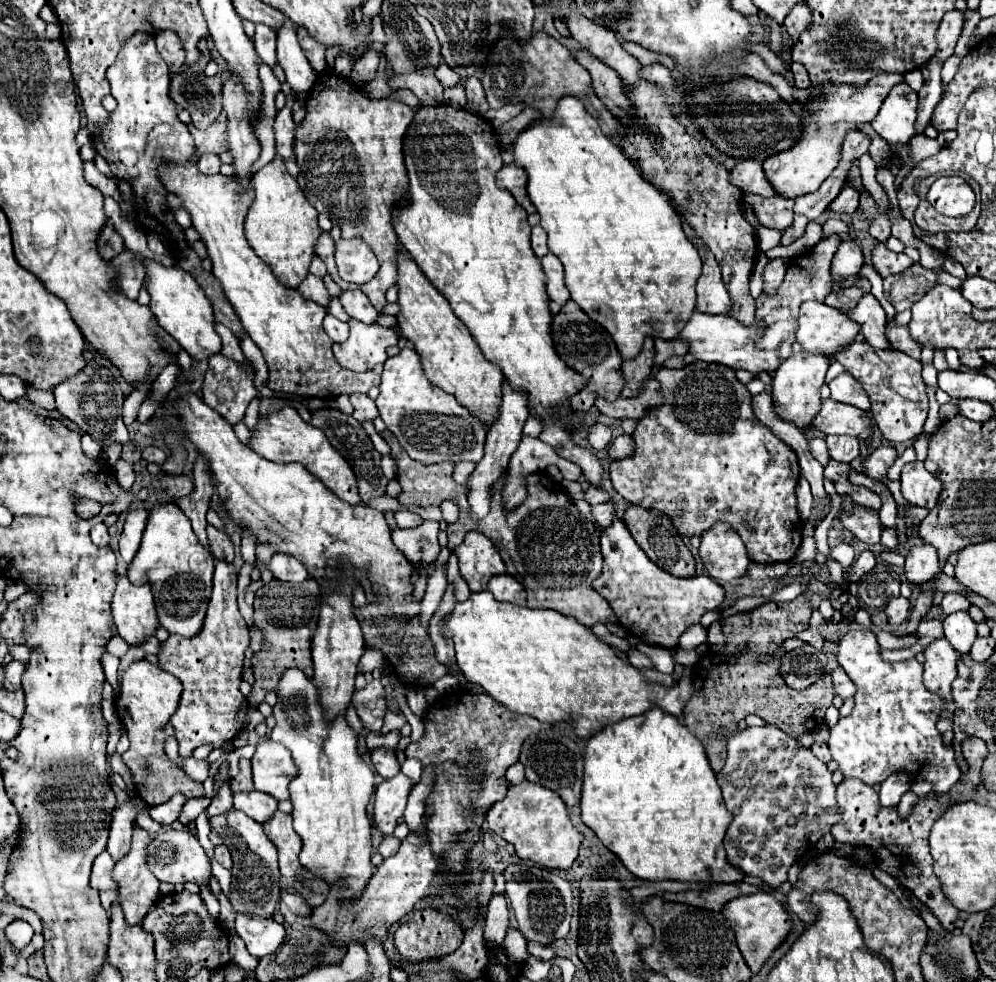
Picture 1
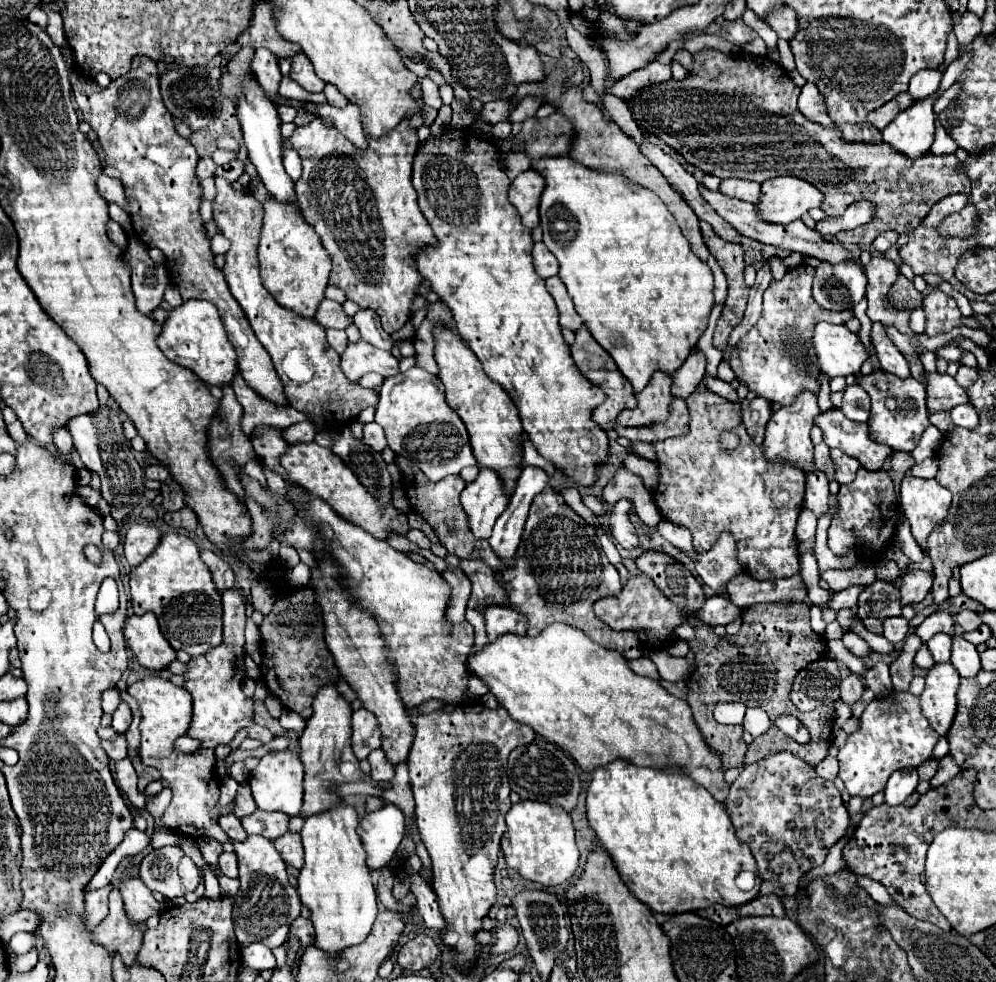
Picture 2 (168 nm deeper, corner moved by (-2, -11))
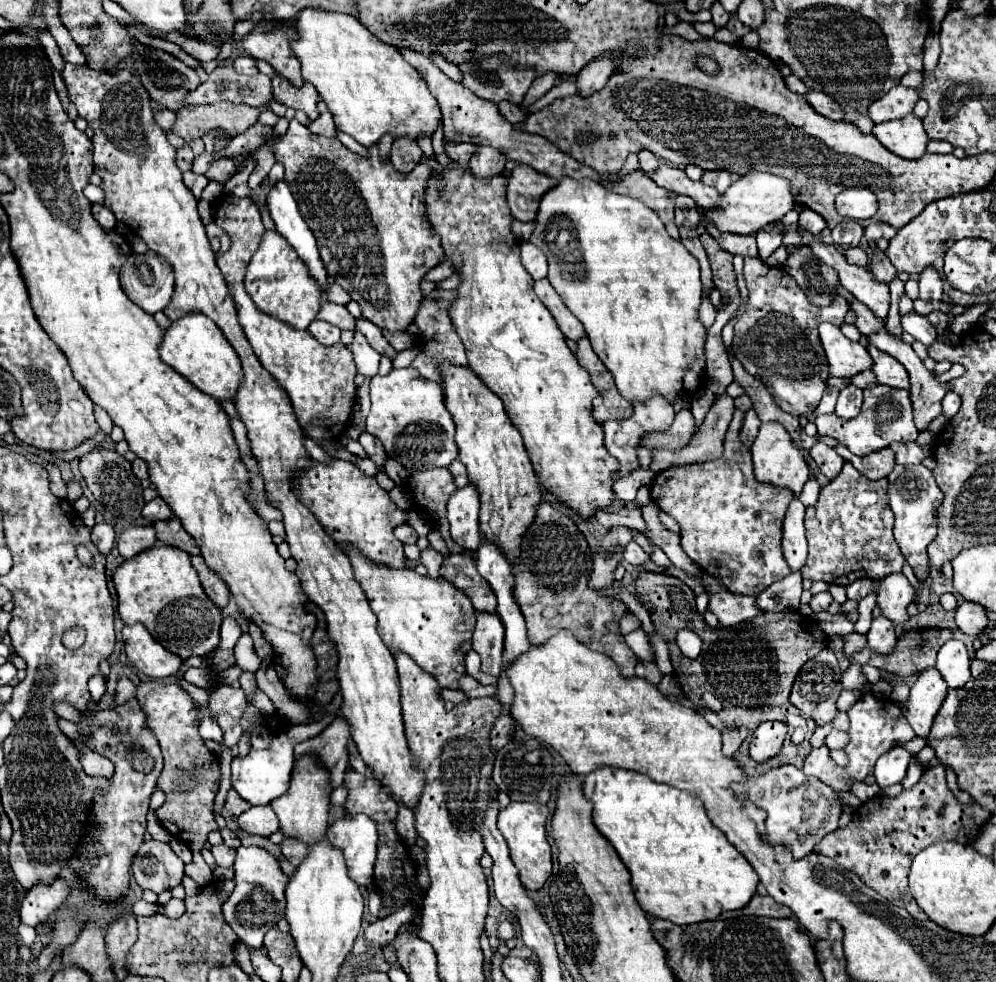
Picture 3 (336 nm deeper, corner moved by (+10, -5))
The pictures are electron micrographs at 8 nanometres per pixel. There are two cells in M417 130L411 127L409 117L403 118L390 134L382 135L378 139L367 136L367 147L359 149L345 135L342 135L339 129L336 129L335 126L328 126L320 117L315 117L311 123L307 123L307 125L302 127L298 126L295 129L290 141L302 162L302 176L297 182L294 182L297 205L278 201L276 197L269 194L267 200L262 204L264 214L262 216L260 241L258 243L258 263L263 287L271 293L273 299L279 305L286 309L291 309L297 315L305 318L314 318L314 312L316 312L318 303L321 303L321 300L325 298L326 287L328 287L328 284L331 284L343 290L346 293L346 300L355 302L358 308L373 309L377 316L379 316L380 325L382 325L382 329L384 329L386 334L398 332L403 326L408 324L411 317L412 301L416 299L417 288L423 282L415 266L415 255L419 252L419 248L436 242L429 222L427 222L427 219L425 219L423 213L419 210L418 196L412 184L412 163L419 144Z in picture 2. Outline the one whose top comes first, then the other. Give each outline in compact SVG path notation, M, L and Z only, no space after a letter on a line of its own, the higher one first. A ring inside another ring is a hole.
M315 117L311 123L298 126L290 138L302 162L302 176L294 182L298 210L329 253L332 269L328 284L343 290L346 300L355 302L358 308L373 309L388 335L408 324L412 301L423 282L415 266L415 255L419 248L436 242L429 222L419 210L412 184L412 163L419 144L417 130L411 127L409 117L403 118L390 134L378 139L367 136L367 147L359 149L335 126Z
M269 194L262 206L264 214L258 243L258 263L263 287L282 307L305 318L314 318L318 303L325 298L328 287L332 269L329 253L313 226L306 223L297 205L278 201Z

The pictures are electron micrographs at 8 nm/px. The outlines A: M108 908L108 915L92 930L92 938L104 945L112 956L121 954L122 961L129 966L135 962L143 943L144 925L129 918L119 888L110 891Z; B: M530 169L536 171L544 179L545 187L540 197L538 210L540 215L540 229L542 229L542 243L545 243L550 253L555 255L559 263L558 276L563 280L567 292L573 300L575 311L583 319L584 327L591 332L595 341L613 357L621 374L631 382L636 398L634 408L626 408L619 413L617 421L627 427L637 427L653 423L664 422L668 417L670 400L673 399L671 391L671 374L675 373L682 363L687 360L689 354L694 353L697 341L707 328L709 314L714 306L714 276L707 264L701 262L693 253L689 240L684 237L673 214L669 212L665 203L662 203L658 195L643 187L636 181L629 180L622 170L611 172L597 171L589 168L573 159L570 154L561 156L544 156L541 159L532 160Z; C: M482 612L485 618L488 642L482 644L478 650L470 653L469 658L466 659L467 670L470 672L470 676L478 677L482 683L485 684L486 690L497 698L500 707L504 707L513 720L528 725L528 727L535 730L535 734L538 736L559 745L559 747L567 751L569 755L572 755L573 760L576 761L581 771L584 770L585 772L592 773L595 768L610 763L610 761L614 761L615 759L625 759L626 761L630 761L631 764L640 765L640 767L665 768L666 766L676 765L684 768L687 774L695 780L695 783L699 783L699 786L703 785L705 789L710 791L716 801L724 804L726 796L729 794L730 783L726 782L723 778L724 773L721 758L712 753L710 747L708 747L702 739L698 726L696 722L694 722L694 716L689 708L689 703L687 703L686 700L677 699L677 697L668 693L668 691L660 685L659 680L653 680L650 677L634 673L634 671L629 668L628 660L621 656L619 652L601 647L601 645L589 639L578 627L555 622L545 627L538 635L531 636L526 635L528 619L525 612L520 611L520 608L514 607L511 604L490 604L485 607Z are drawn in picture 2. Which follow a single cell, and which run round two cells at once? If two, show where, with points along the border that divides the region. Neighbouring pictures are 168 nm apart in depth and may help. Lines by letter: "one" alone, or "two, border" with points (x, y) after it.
A: one
B: two, border (670, 376), (663, 370), (657, 369), (646, 384), (635, 394)
C: two, border (525, 634), (506, 631), (488, 640)

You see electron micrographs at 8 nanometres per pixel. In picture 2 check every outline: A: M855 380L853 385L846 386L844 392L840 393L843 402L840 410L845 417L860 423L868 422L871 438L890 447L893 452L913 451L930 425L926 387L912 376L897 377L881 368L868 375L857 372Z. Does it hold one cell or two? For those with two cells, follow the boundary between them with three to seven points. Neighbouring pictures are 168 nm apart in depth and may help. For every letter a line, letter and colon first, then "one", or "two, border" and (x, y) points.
A: two, border (856, 381), (869, 398), (868, 421)

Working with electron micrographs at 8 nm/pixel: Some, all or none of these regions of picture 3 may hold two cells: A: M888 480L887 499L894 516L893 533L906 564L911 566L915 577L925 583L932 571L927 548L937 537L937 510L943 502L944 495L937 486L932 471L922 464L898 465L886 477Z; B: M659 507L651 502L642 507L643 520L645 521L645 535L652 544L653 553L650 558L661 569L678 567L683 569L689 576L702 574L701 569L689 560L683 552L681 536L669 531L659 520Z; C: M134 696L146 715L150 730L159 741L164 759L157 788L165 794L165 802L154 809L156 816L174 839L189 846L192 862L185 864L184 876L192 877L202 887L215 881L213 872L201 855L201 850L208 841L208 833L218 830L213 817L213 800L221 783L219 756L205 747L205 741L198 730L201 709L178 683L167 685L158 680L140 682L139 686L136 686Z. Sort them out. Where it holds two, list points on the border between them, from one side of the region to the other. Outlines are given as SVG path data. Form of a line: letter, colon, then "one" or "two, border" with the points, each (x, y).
A: one
B: two, border (652, 545), (654, 544), (673, 564)
C: one

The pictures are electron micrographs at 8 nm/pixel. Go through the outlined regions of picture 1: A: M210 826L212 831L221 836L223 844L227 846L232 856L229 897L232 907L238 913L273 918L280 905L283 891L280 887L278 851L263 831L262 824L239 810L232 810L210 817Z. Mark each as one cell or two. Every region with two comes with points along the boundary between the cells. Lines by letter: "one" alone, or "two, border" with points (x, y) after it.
A: one

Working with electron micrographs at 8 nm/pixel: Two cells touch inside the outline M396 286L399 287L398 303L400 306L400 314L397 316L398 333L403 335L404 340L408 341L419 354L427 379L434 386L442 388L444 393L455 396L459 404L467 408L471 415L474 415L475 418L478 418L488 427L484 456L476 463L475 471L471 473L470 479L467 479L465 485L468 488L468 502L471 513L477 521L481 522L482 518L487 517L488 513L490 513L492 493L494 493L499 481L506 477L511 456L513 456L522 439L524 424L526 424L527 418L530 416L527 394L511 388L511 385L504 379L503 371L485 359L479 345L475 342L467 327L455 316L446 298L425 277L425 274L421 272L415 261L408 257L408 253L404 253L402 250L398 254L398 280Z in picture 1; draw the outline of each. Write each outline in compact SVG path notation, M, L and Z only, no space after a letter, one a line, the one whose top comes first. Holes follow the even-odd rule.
M408 253L398 254L398 303L397 329L420 356L423 371L431 384L442 388L444 393L455 396L459 404L471 415L491 427L496 421L502 401L505 381L503 371L483 356L467 327L455 316L449 302L421 272Z
M504 381L500 410L496 415L496 421L492 423L491 427L488 427L484 456L476 463L475 471L471 473L470 479L467 479L465 485L468 488L468 502L471 513L479 522L490 513L492 493L494 493L494 489L496 489L499 481L506 477L511 456L513 456L513 453L520 444L524 424L526 424L529 416L527 394L511 388L511 385Z

